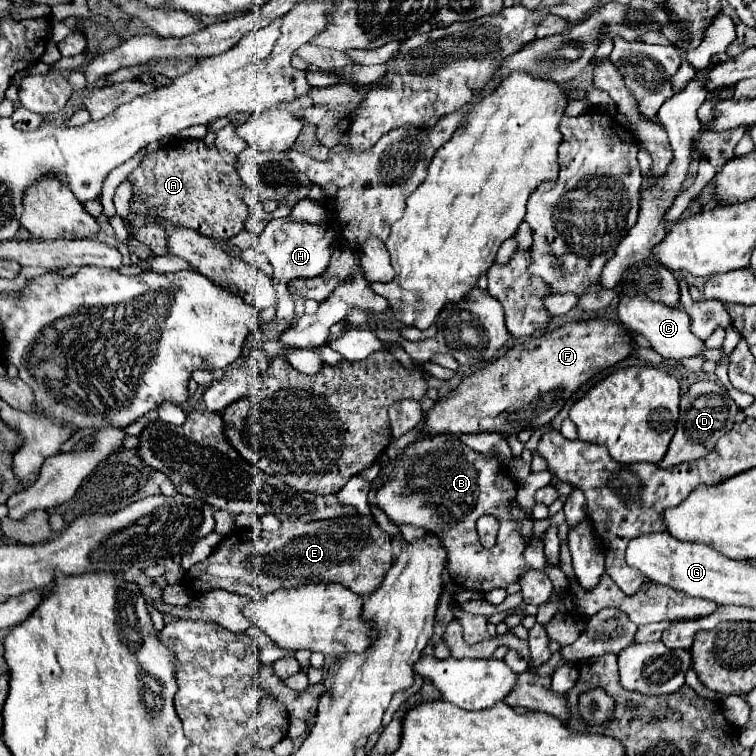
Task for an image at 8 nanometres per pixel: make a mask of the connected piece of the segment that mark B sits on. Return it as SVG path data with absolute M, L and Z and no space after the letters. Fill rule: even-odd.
M437 434L437 436L427 436L427 438L421 438L413 444L409 444L397 456L383 486L377 488L377 492L375 492L375 506L379 510L383 510L389 516L389 520L395 522L397 526L409 524L409 526L425 528L427 532L435 534L441 540L443 548L447 550L449 574L459 588L489 592L493 588L507 588L511 582L517 582L519 574L527 566L521 554L531 540L533 522L517 506L515 492L517 492L517 482L507 474L507 470L493 456L483 456L483 454L471 450L457 436ZM483 514L495 516L501 524L497 544L489 550L485 550L479 544L479 536L477 536L477 528L475 528L477 518Z

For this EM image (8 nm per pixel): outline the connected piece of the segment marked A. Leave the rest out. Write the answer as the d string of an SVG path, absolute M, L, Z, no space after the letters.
M173 140L161 150L147 154L129 180L133 182L133 196L147 196L145 204L131 204L131 210L135 214L147 214L149 220L141 230L131 230L131 234L149 246L157 256L167 254L167 244L165 230L153 222L153 212L217 240L227 240L239 234L245 228L249 206L239 196L243 182L235 172L235 160L235 154L207 148L203 140Z

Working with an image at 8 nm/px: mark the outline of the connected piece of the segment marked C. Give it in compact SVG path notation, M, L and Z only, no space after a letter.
M623 296L619 300L619 320L627 330L645 336L651 342L651 348L663 358L679 360L679 358L689 358L689 356L701 356L705 352L705 342L691 332L691 320L687 312L681 308L669 308L645 296L635 296L635 298Z

